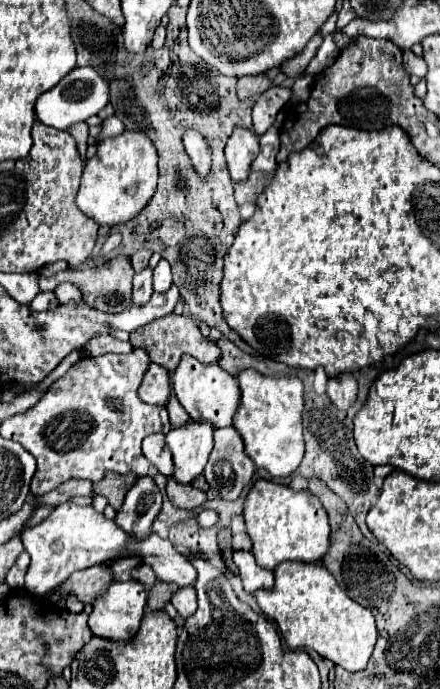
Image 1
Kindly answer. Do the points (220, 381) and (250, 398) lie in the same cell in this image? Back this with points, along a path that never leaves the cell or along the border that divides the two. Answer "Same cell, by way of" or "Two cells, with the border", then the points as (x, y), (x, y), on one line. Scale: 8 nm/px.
Two cells, with the border (231, 426), (233, 416), (237, 412), (241, 399), (237, 377)

